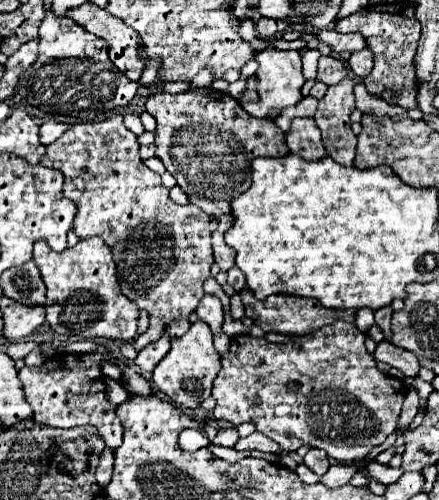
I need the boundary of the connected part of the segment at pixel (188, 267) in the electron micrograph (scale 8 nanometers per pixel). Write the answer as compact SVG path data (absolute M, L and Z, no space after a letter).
M114 114L102 122L70 126L56 142L48 146L48 152L40 164L56 168L64 174L64 196L70 198L78 208L74 232L80 238L100 236L112 248L122 294L130 300L148 300L148 306L138 308L148 312L150 328L134 338L134 348L142 350L148 342L158 340L160 332L164 332L170 322L188 318L204 296L202 284L210 276L210 268L214 264L212 232L218 228L218 220L194 204L180 206L170 200L168 188L160 182L160 174L146 168L144 160L140 158L138 138L124 126L124 116Z

